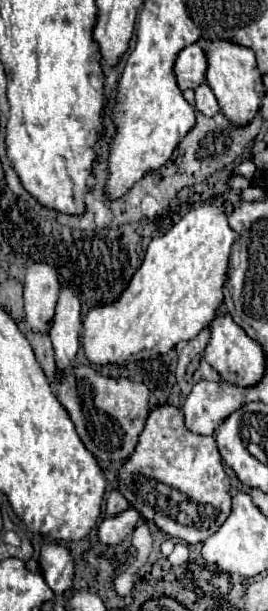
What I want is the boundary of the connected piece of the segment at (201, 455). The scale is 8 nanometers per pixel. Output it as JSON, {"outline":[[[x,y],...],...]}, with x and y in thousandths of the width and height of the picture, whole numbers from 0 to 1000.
{"outline":[[[604,661],[560,671],[515,730],[440,769],[433,789],[440,789],[433,799],[455,805],[478,825],[537,845],[545,854],[582,858],[619,877],[694,884],[701,890],[739,890],[761,887],[776,877],[791,877],[821,864],[821,858],[851,848],[858,838],[851,799],[866,789],[821,756],[806,720],[791,714],[709,707],[687,694],[679,671],[642,661]]]}

